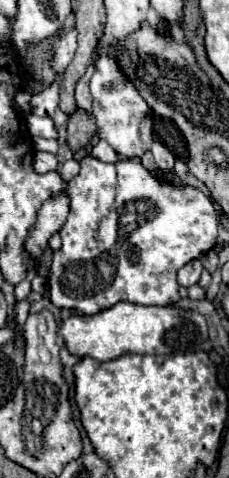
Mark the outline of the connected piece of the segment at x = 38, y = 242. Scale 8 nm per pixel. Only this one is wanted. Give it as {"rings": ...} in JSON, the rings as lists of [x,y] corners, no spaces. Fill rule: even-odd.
{"rings":[[[58,193],[54,197],[50,197],[48,201],[44,201],[44,205],[40,207],[38,213],[38,223],[36,229],[32,229],[32,237],[28,237],[28,253],[30,253],[30,261],[34,265],[38,265],[38,257],[42,255],[44,247],[48,245],[48,239],[52,237],[52,233],[60,231],[60,227],[66,223],[70,211],[70,197],[68,193]]]}

